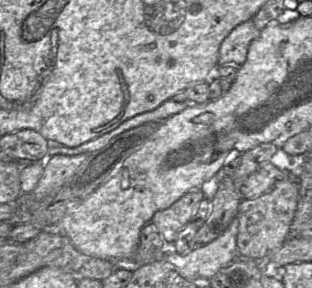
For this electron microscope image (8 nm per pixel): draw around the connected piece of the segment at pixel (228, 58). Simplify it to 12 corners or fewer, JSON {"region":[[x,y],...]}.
{"region":[[252,19],[222,41],[218,65],[240,67],[260,35]]}

